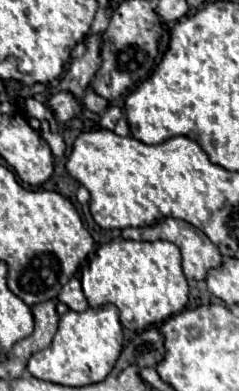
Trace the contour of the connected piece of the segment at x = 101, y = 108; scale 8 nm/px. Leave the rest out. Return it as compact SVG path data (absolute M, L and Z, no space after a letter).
M88 85L88 89L86 89L86 93L84 93L82 101L84 101L84 107L86 107L86 109L90 109L92 113L104 113L104 111L106 111L106 107L108 107L108 101L106 101L104 97L96 95L96 93L94 93L94 89L92 89L92 85Z

